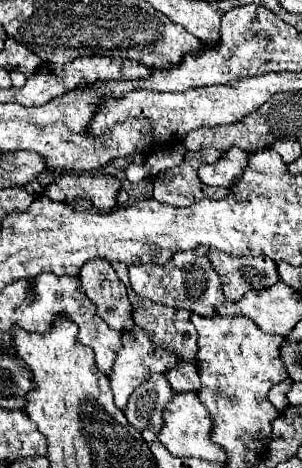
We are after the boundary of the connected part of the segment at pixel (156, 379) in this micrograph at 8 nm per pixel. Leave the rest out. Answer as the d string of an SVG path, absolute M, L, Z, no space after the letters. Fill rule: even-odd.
M149 374L149 378L129 396L125 416L137 430L149 428L159 432L159 426L163 424L161 414L171 396L173 390L163 374Z

